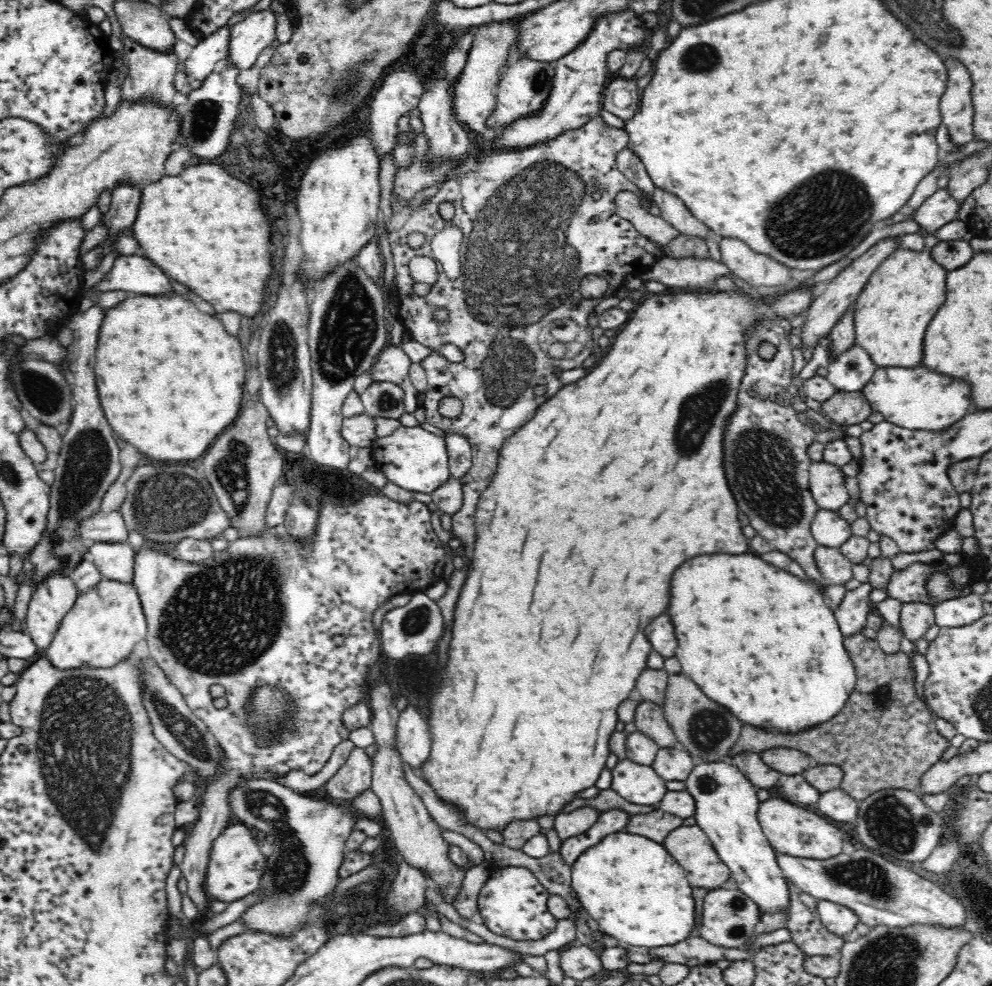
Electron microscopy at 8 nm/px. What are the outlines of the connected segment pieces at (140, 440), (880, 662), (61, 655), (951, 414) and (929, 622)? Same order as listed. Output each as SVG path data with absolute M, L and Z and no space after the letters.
M129 295L104 310L96 352L98 392L106 406L106 418L113 432L128 440L140 452L163 460L196 460L200 458L240 414L246 360L240 342L224 332L218 318L198 310L198 306L180 296Z
M863 634L846 639L845 648L846 653L848 653L848 657L850 657L850 661L852 661L852 667L854 667L855 685L854 690L850 692L848 698L845 700L842 710L840 710L840 712L838 712L834 718L830 718L828 722L822 722L822 724L818 724L818 726L804 728L804 730L800 730L800 732L784 732L784 734L782 734L782 732L770 732L770 730L764 730L764 728L758 728L758 726L756 726L756 728L754 728L754 726L744 726L744 728L742 728L742 734L740 734L739 737L740 740L737 740L734 743L734 746L730 748L728 751L728 756L736 756L736 754L740 754L742 752L754 752L760 754L762 751L774 747L788 747L800 750L805 752L807 755L810 755L818 765L840 765L842 770L844 770L844 780L842 780L840 788L850 793L850 795L852 795L852 797L854 797L857 801L863 801L868 795L889 788L906 788L908 790L917 792L920 787L920 782L922 782L922 776L924 776L925 772L930 770L930 766L934 766L936 762L940 761L940 755L946 750L946 747L950 747L950 743L938 733L938 730L936 730L935 717L924 703L924 700L920 701L920 699L914 695L915 669L911 664L911 659L902 653L897 653L894 655L884 653L876 639L874 640L866 638L866 636Z
M102 578L89 594L79 596L43 654L48 663L60 671L112 669L133 656L136 643L146 634L146 616L134 586Z
M877 368L874 377L864 385L863 393L872 410L883 414L886 422L906 430L927 430L938 434L949 430L956 422L964 420L968 414L976 412L972 408L972 384L960 378L952 378L928 368Z
M926 602L904 603L901 622L905 638L916 642L936 623L935 606Z

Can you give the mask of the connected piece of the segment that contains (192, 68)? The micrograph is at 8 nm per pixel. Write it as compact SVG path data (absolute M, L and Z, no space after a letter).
M225 26L200 39L190 55L180 63L187 78L203 83L212 73L214 64L227 55L228 41L229 30Z

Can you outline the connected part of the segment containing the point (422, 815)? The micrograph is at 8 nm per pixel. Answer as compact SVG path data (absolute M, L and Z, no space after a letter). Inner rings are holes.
M388 682L372 683L366 695L367 706L371 710L372 718L367 728L372 731L373 742L377 746L376 753L371 758L371 789L378 795L382 803L384 820L386 820L395 840L392 847L396 856L406 859L411 866L426 871L430 878L438 884L437 890L442 898L451 903L454 895L458 892L465 872L459 870L458 866L448 858L449 844L442 839L438 824L430 819L429 810L424 801L406 779L405 762L396 747L401 709L396 707L395 697L392 695Z

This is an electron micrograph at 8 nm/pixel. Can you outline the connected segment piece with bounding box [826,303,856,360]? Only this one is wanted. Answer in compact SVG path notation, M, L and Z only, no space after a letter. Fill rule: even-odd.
M852 303L850 308L834 323L834 326L827 332L827 339L830 340L827 351L829 360L836 360L844 352L848 352L856 342L856 329L854 329L854 308Z

